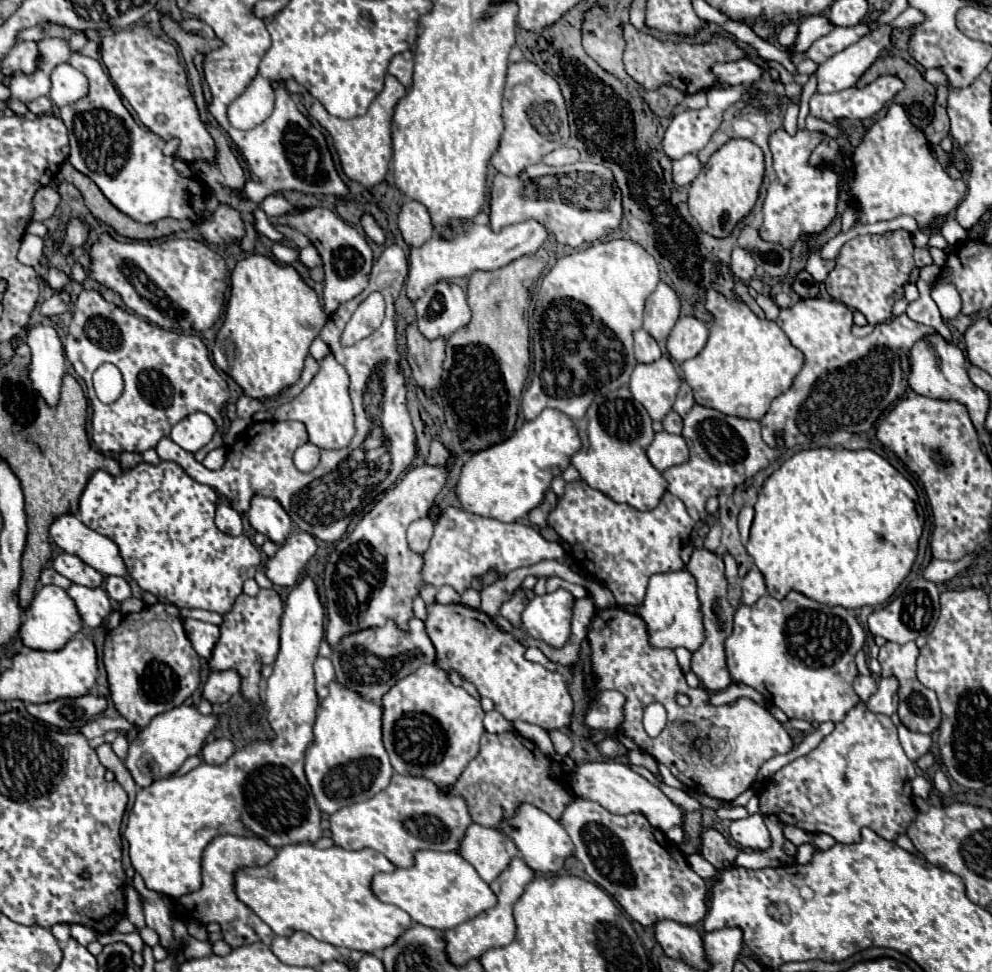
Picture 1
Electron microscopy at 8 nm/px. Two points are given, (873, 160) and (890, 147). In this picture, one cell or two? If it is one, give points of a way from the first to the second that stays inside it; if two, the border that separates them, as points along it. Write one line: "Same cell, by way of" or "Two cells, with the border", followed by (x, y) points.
Same cell, by way of (883, 170)

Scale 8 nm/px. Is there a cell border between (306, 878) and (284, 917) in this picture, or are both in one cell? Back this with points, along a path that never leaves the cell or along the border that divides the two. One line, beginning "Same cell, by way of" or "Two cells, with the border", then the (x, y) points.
Same cell, by way of (300, 908)

